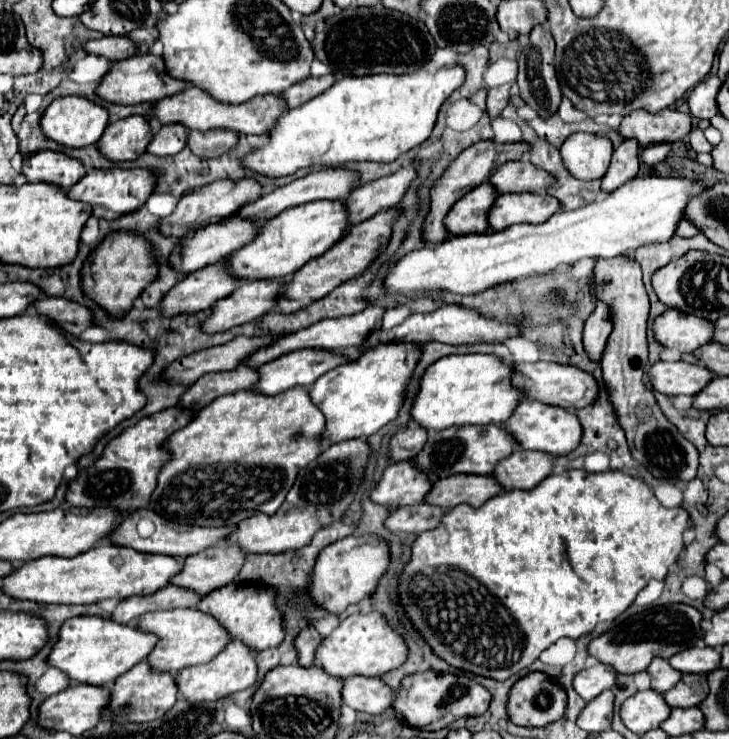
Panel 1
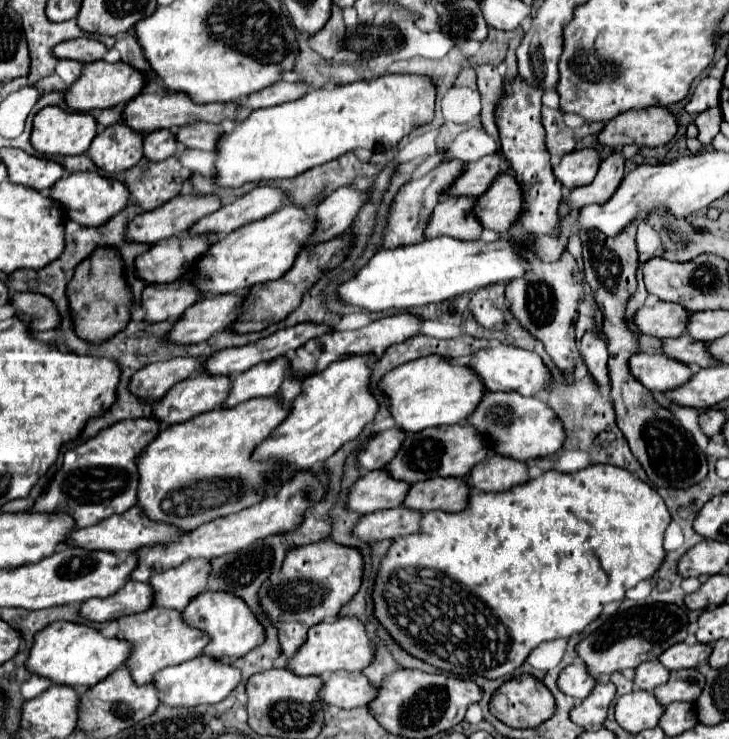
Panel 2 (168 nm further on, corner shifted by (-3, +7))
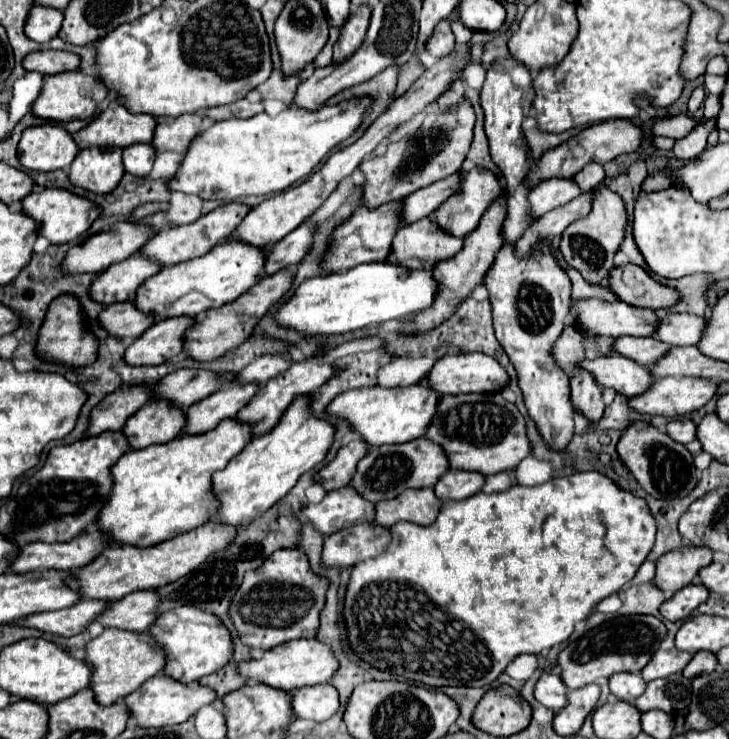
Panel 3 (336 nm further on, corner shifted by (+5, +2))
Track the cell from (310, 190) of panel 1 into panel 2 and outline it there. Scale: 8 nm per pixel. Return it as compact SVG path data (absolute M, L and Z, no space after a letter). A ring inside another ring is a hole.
M258 186L252 192L236 198L232 204L198 220L192 234L230 234L234 228L262 220L276 212L286 202L286 192L276 186Z

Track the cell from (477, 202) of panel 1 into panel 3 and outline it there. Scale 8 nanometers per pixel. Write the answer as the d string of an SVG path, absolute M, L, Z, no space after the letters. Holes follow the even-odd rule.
M422 219L418 223L402 227L394 241L388 261L398 261L406 269L430 269L442 259L454 257L462 249L462 239L446 235L440 227Z

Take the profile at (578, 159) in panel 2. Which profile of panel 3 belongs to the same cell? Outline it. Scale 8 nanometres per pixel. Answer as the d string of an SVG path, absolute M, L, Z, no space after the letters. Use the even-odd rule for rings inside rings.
M548 179L542 181L538 187L534 187L528 195L530 203L530 217L540 219L544 213L566 205L568 201L576 199L580 195L578 185L572 179Z

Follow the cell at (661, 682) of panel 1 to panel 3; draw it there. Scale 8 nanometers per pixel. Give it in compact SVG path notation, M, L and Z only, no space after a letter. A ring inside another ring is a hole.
M614 673L610 677L610 693L620 701L632 703L644 693L644 689L646 681L640 677L640 673Z

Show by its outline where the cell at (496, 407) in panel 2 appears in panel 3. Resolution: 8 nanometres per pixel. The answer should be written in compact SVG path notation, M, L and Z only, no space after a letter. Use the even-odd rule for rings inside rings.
M500 393L442 395L424 437L444 449L450 469L476 471L482 475L514 469L524 457L530 455L524 417L518 413L516 405L508 403Z

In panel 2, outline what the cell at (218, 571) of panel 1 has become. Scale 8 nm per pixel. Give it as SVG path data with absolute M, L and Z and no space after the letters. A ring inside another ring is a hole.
M186 560L178 568L170 568L150 578L158 606L184 610L186 604L206 590L206 576L210 574L210 560Z

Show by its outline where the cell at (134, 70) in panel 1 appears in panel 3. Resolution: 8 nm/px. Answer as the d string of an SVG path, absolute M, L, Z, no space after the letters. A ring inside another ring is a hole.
M66 71L58 75L48 75L44 77L42 91L38 99L32 103L32 115L46 119L46 121L56 121L56 123L66 123L74 119L90 119L96 113L96 105L108 97L106 87L94 77L94 75L82 75L78 71Z

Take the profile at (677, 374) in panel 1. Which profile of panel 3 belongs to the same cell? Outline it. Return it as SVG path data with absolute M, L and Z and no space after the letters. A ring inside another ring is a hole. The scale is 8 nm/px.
M620 355L584 359L576 367L588 371L600 387L612 387L616 393L634 397L650 387L652 375L646 367Z

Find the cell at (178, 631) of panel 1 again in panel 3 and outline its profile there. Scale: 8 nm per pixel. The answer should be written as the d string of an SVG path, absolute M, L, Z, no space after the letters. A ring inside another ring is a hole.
M104 629L102 635L86 643L86 663L92 669L90 689L94 691L94 699L102 705L112 705L122 697L136 691L146 679L154 677L162 671L164 665L164 649L148 635L148 633L130 633L122 629Z

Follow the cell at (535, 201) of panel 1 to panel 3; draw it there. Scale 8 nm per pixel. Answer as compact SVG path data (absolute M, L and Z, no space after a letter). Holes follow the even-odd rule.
M474 167L470 171L460 169L460 191L454 193L452 197L448 197L434 213L430 213L430 221L454 237L466 237L468 233L472 233L476 229L476 225L478 225L482 213L488 209L488 205L492 201L496 201L500 195L502 195L502 185L494 173L490 173L486 169L478 169L478 167Z

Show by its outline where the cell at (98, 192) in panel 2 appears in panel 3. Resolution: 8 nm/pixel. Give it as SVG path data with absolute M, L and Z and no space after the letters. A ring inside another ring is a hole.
M34 189L30 195L26 195L26 199L22 199L22 211L40 223L38 235L46 237L52 245L64 245L78 239L100 215L100 209L92 201L78 197L66 189Z

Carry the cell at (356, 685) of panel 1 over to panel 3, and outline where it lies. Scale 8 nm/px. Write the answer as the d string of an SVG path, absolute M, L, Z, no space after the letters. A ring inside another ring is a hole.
M330 683L302 687L292 693L292 715L296 719L310 719L320 723L332 717L338 707L338 691Z

